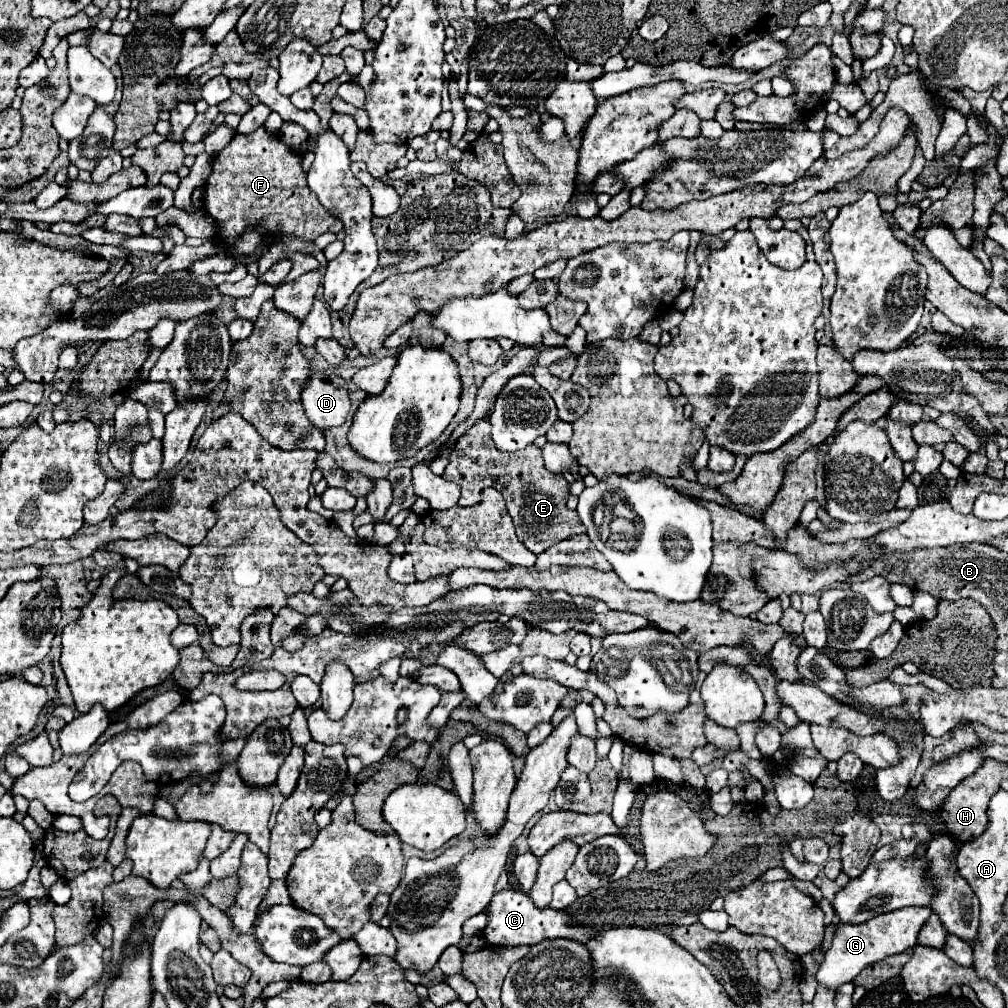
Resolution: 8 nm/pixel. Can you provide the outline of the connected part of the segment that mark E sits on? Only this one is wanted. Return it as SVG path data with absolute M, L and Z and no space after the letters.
M486 419L478 421L478 425L474 425L474 429L470 429L462 441L458 441L458 449L450 455L442 477L460 485L462 497L458 505L462 507L478 503L482 489L498 489L506 499L518 539L536 555L566 537L586 533L586 527L582 525L578 513L566 507L566 499L570 495L568 481L562 475L546 469L540 449L536 445L528 445L526 449L514 453L498 451L490 437L490 423Z

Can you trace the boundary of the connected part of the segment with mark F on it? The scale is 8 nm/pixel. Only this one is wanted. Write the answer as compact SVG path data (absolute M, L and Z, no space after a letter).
M236 133L234 139L212 159L212 173L206 179L204 187L204 207L210 217L214 217L218 225L218 237L224 239L226 245L234 245L238 235L244 233L252 225L260 225L262 233L268 237L276 237L280 233L294 235L300 239L316 239L318 235L332 231L338 233L342 229L342 221L330 215L328 209L322 209L318 197L304 185L304 171L302 171L302 155L298 151L288 149L276 135L270 133Z

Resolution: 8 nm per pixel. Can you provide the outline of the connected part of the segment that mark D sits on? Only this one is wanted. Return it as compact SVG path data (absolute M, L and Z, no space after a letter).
M312 373L302 391L302 405L306 417L320 431L328 431L346 421L350 411L348 385L338 375Z

